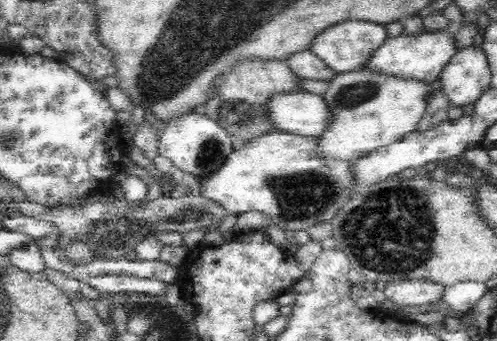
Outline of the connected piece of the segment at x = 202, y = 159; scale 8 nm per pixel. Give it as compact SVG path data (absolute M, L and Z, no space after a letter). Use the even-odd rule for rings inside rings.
M192 113L168 123L166 128L159 130L157 139L158 155L169 158L187 179L197 182L204 182L218 171L234 150L234 137L205 114Z

